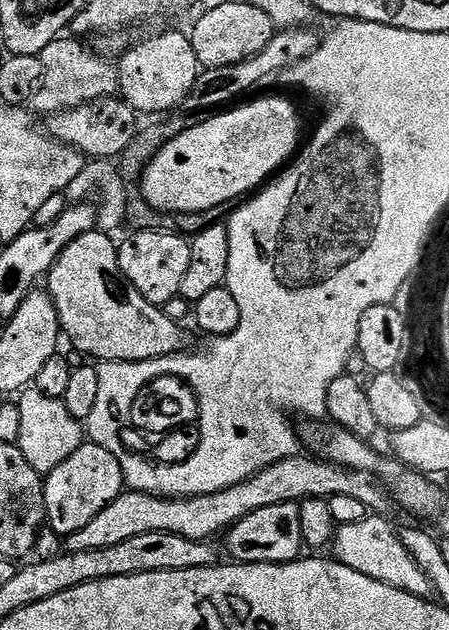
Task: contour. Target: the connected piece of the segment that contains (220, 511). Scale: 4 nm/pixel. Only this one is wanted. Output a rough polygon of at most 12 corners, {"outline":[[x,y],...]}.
{"outline":[[288,456],[215,494],[122,491],[64,537],[71,552],[138,534],[212,541],[283,502],[355,498],[388,517],[367,473]]}

